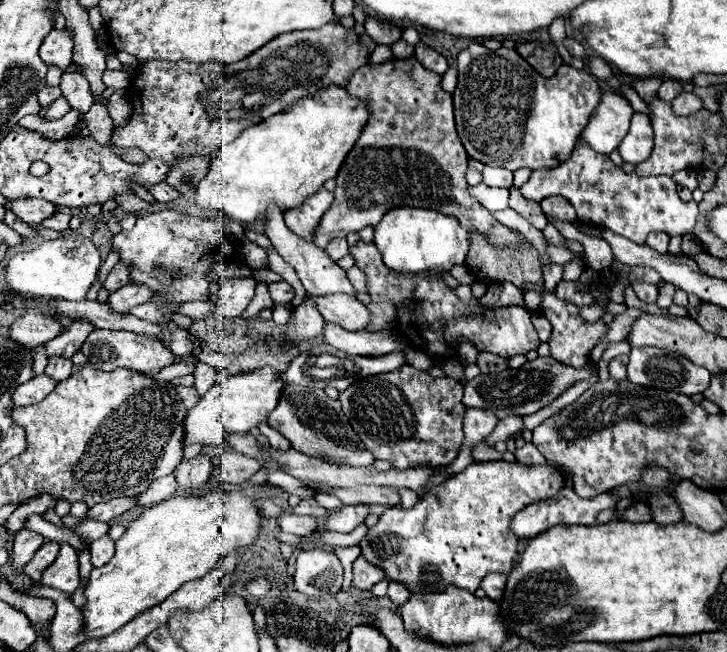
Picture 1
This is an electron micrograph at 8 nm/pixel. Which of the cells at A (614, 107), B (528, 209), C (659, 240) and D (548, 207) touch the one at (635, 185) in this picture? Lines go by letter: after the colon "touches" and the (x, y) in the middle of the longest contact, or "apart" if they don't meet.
A: touches (593, 148)
B: touches (526, 198)
C: touches (657, 231)
D: touches (565, 198)

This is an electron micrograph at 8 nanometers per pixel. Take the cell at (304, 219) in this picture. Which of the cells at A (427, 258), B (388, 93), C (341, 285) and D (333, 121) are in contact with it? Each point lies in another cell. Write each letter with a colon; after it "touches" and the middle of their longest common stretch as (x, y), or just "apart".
A: apart
B: touches (321, 216)
C: touches (291, 229)
D: touches (304, 200)

